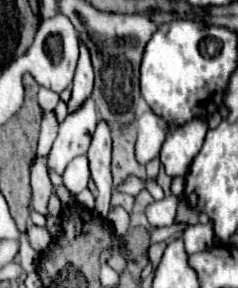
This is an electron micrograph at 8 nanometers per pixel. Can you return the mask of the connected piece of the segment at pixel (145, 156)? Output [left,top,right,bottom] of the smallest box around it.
[135,108,167,164]

